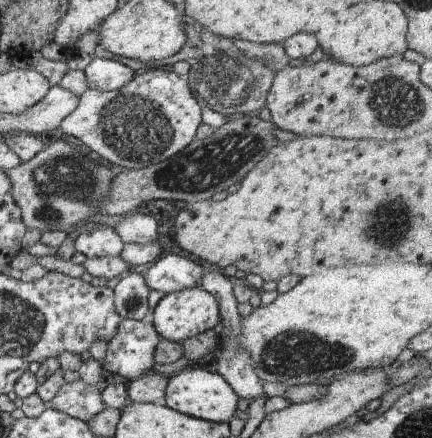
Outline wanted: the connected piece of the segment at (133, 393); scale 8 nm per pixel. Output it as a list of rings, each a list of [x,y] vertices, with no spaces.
[[[150,371],[135,378],[127,385],[129,402],[132,403],[156,403],[164,405],[164,392],[168,386],[169,377],[164,373]]]

